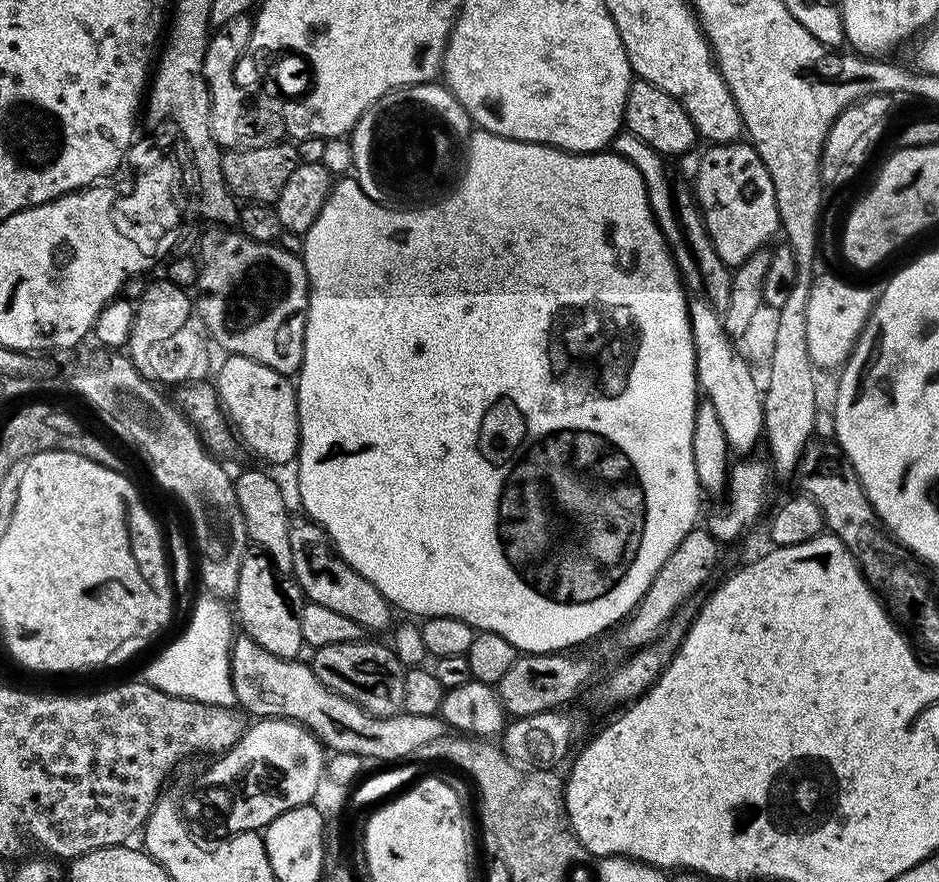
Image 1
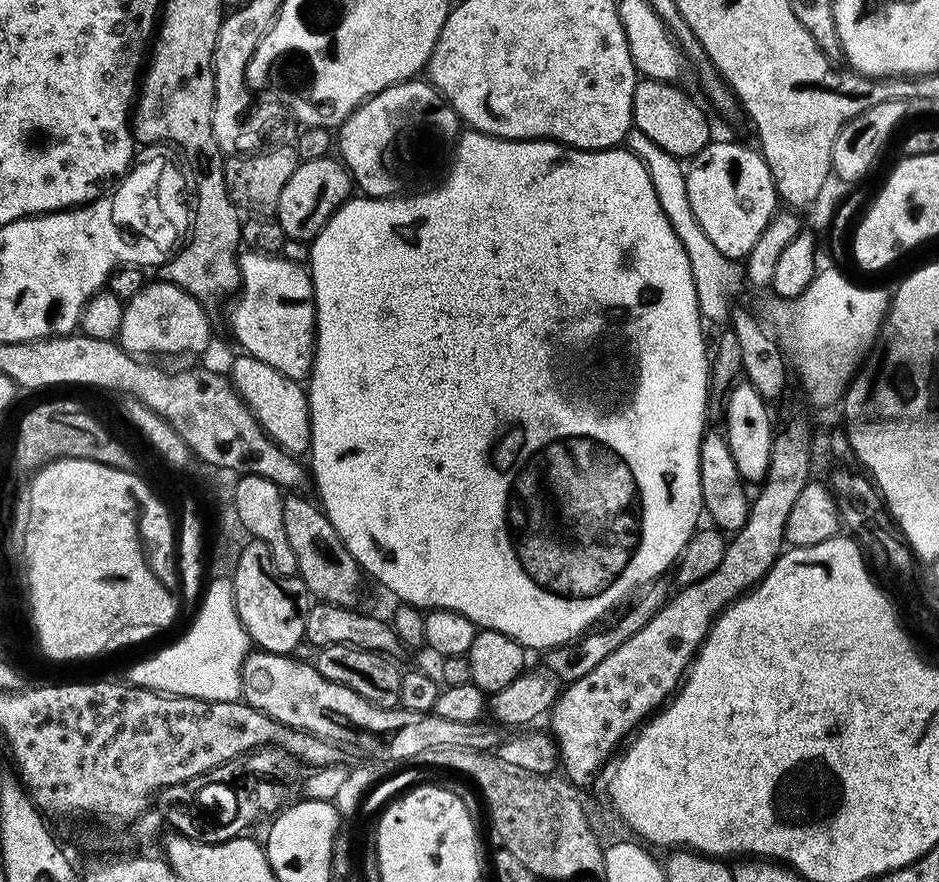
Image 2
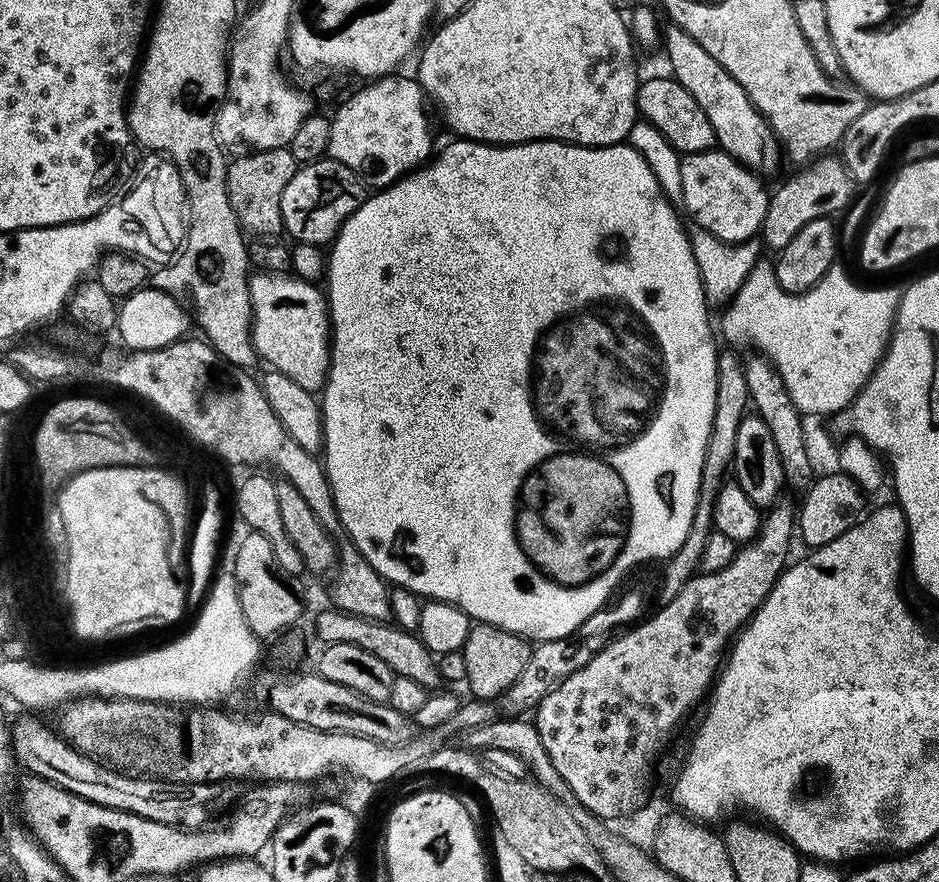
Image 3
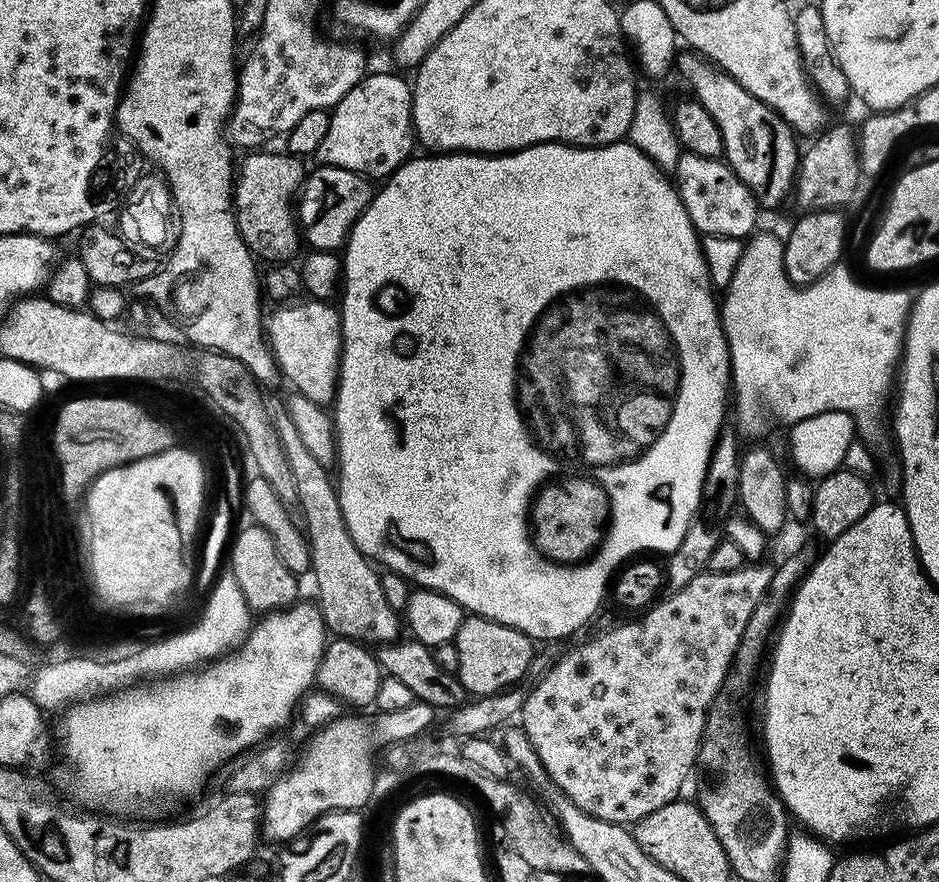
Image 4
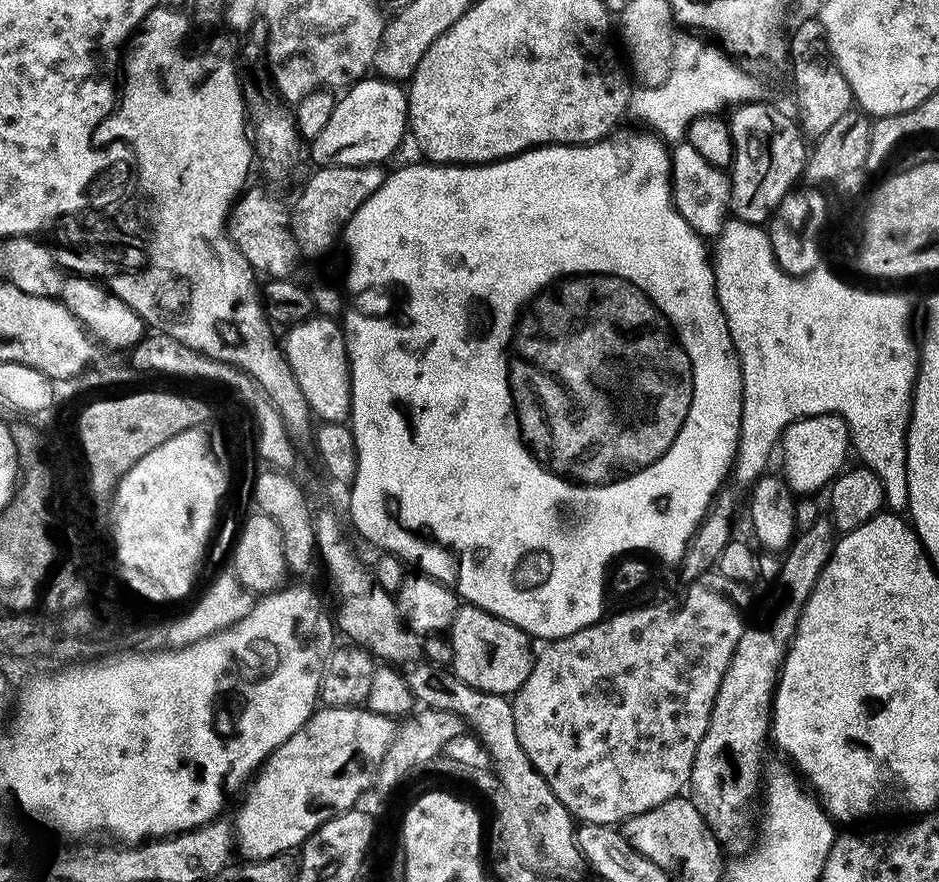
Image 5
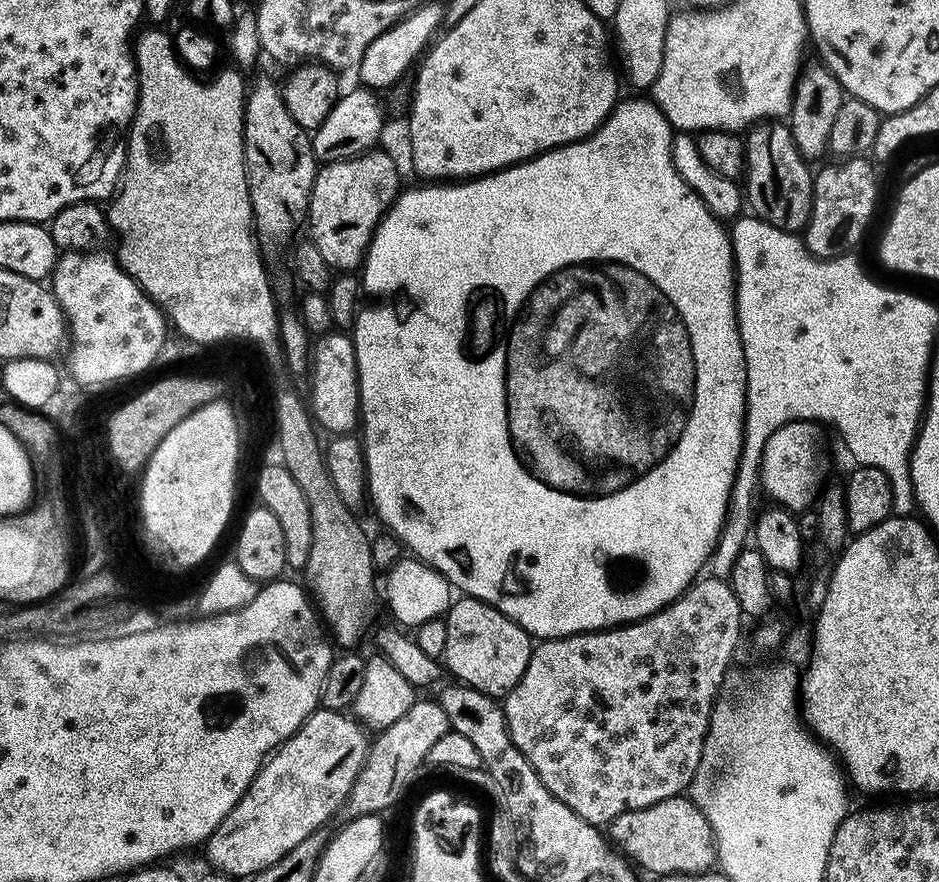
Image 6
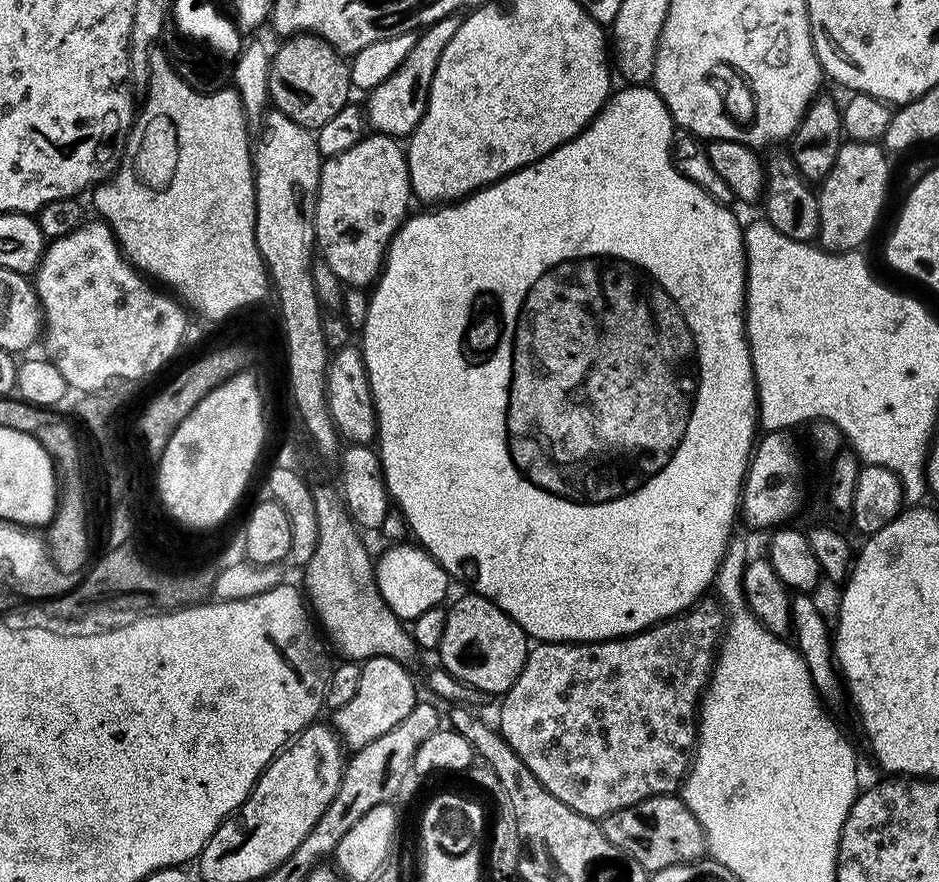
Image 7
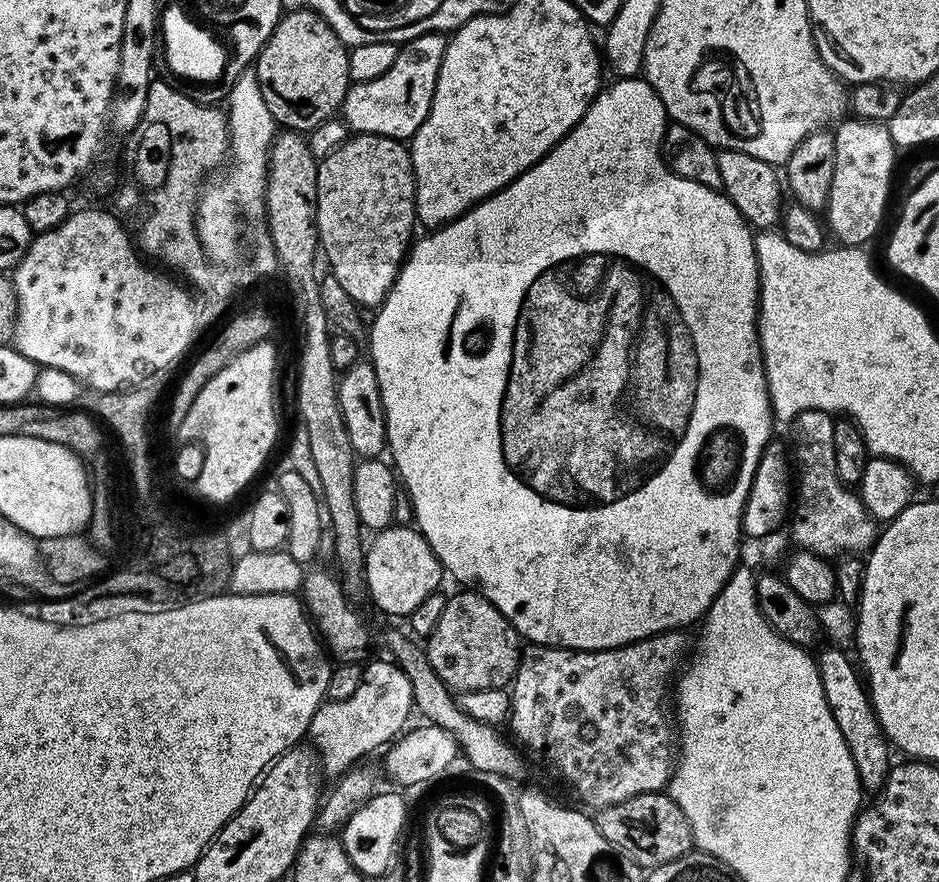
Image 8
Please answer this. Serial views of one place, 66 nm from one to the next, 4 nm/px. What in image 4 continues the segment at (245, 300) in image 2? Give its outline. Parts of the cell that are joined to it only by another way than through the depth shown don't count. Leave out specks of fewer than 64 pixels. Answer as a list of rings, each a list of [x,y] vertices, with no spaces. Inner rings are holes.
[[[311,298],[281,303],[272,313],[267,313],[266,339],[276,359],[279,375],[283,379],[285,376],[295,391],[321,406],[331,405],[335,401],[336,384],[340,380],[340,313],[331,303]]]

